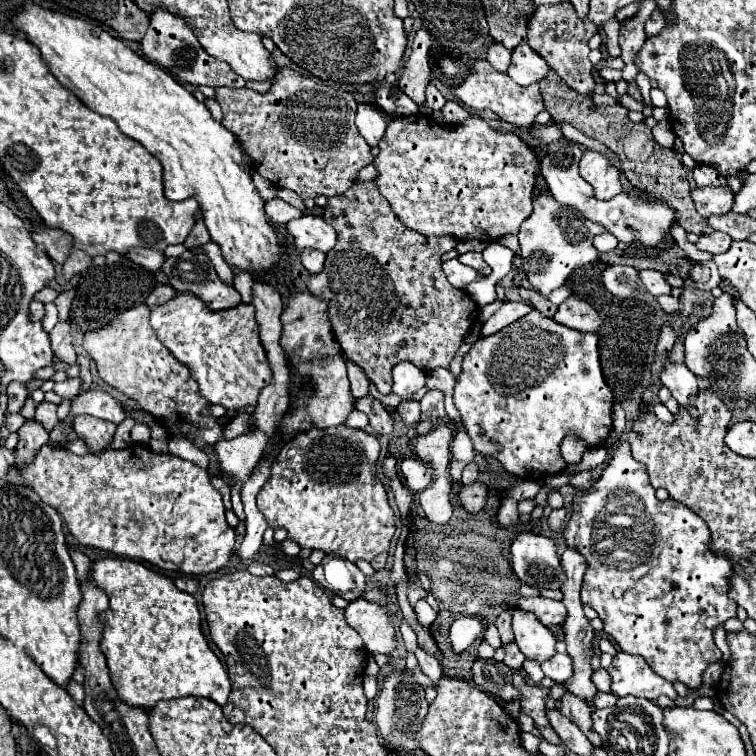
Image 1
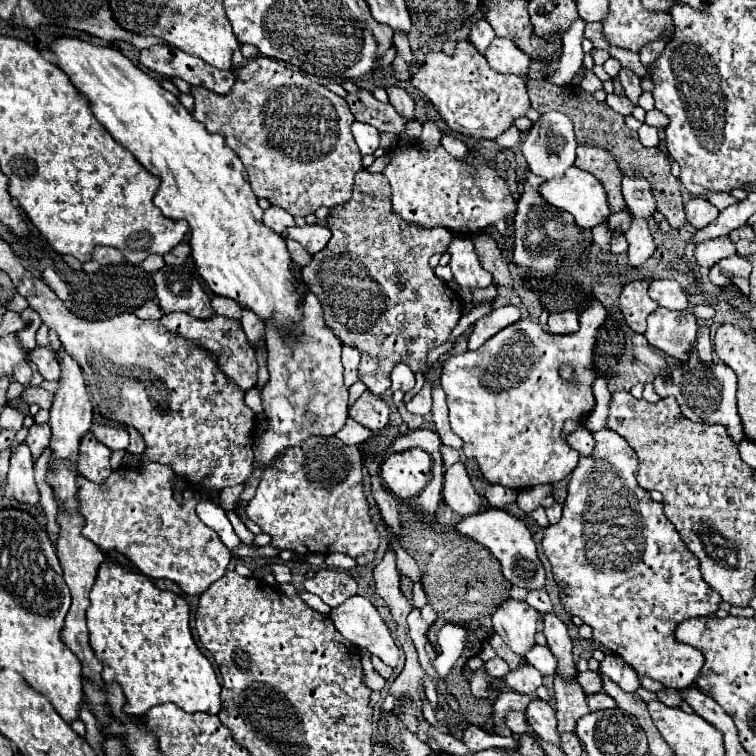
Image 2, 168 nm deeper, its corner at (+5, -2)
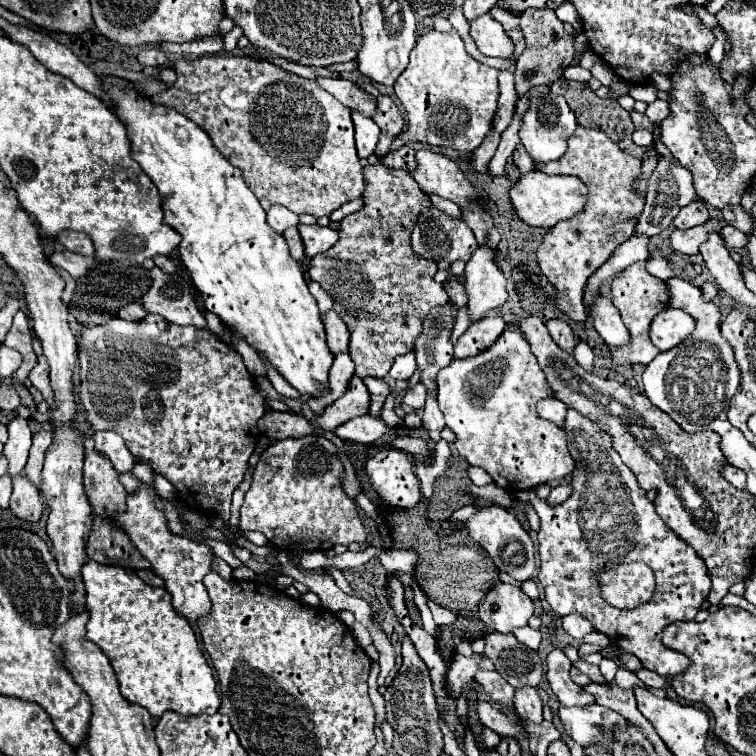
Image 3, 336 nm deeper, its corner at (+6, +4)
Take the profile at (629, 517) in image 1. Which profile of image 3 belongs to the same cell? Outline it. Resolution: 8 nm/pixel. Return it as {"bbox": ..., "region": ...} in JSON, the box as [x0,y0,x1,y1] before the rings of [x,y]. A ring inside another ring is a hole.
{"bbox":[516,408,710,678],"region":[[[568,408],[568,412],[566,412],[564,426],[566,426],[566,434],[568,434],[568,450],[570,450],[572,458],[576,460],[576,470],[572,472],[574,494],[560,506],[546,504],[544,500],[540,500],[534,494],[534,490],[520,490],[516,494],[516,498],[520,502],[532,504],[532,508],[540,516],[538,580],[544,586],[544,596],[546,596],[550,608],[558,616],[568,616],[574,612],[584,616],[586,620],[592,622],[594,630],[606,634],[622,650],[638,656],[638,660],[642,662],[644,668],[648,668],[660,676],[666,676],[666,678],[676,676],[678,672],[684,672],[684,668],[686,668],[686,664],[690,664],[690,660],[686,660],[686,656],[682,656],[680,652],[668,650],[662,644],[660,634],[672,622],[694,620],[696,612],[700,610],[700,606],[704,604],[704,600],[710,592],[710,578],[706,574],[706,564],[694,552],[694,548],[690,548],[690,544],[686,544],[670,528],[666,528],[664,520],[660,520],[660,516],[656,514],[652,502],[648,502],[646,492],[638,486],[636,476],[632,476],[628,466],[622,464],[618,452],[614,452],[614,448],[610,444],[610,436],[606,436],[606,432],[602,432],[596,424],[590,424],[590,420],[586,420],[582,414],[574,412],[572,408]],[[634,560],[644,562],[652,568],[652,572],[656,576],[656,590],[654,590],[654,596],[650,602],[646,602],[634,610],[618,610],[600,598],[598,582],[596,582],[594,574],[600,568],[612,568],[620,562],[634,562]]]}

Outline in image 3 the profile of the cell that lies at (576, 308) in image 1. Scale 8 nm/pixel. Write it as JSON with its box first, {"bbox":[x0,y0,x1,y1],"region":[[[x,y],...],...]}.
{"bbox":[546,320,576,354],"region":[[[548,320],[546,326],[548,326],[548,332],[550,332],[552,340],[554,340],[564,352],[572,354],[576,342],[574,342],[572,328],[568,326],[568,322],[564,322],[564,320]]]}

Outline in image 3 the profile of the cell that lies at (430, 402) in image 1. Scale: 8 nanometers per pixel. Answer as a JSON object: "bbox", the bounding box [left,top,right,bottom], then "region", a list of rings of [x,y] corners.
{"bbox":[402,384,426,410],"region":[[[416,384],[416,386],[412,386],[412,388],[404,394],[402,404],[410,406],[410,408],[414,408],[414,410],[420,410],[422,404],[424,404],[424,398],[426,398],[426,388],[424,388],[422,384]]]}

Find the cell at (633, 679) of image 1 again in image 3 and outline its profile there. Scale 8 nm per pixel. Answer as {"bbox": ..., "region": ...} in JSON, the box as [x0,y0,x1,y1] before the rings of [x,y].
{"bbox":[598,658,618,682],"region":[[[604,658],[598,668],[600,668],[600,674],[604,676],[604,680],[612,682],[612,680],[614,680],[614,674],[616,674],[616,670],[618,670],[618,664],[616,664],[612,658]]]}

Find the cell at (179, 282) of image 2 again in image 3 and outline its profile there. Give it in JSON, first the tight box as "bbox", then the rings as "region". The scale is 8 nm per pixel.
{"bbox":[140,268,206,328],"region":[[[152,268],[150,278],[152,286],[140,300],[146,312],[160,314],[166,322],[172,324],[206,328],[206,320],[194,302],[186,270],[178,270],[174,276],[166,276],[160,268]]]}

